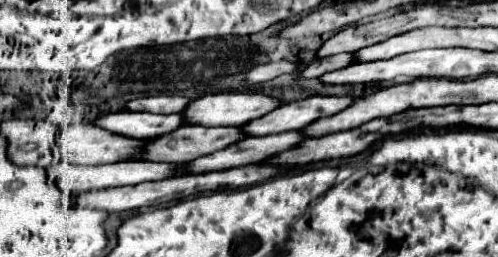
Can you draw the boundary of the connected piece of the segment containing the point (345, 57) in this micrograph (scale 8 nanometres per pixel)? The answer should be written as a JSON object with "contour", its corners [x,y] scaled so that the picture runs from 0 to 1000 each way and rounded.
{"contour":[[[673,210],[673,218],[653,218],[653,226],[641,226],[633,233],[629,249],[612,257],[600,272],[600,296],[608,304],[641,304],[657,280],[669,280],[669,272],[685,272],[689,257],[705,257],[717,241],[717,218],[713,210]]]}

